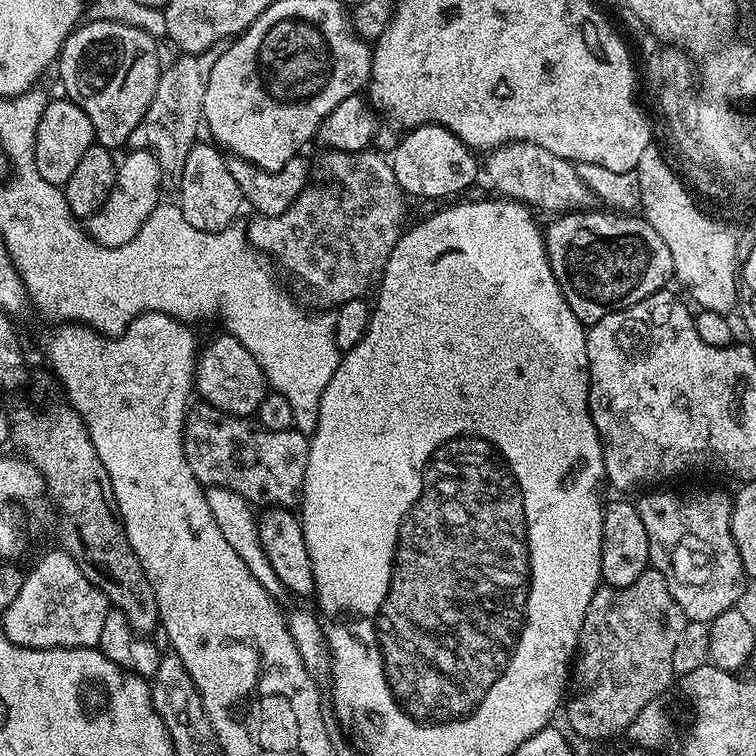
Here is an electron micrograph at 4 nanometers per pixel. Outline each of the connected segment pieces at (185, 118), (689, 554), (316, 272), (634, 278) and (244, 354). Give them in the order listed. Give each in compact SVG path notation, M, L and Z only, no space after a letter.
M215 47L193 56L177 55L177 60L161 71L158 90L154 90L154 98L132 135L131 147L147 148L152 152L160 164L163 179L167 183L169 180L172 186L179 185L182 166L186 166L186 154L190 154L199 137L196 135L202 132L206 82L210 82L210 70L214 70L214 62L218 62L220 53L221 49Z
M656 490L645 491L641 495L645 496L635 501L642 526L646 526L646 538L650 538L651 567L657 568L662 578L666 578L666 586L670 586L670 594L674 594L674 602L682 606L687 620L709 625L718 614L741 603L740 595L746 585L742 558L730 530L733 497L724 492L692 492L689 496L679 496L676 492L652 491Z
M329 151L324 168L336 179L337 185L332 184L329 188L309 186L285 212L277 216L257 215L256 221L246 228L249 241L259 251L271 257L281 269L284 267L298 283L305 284L324 304L339 306L367 297L367 292L371 293L374 285L383 277L386 262L402 235L400 223L404 220L406 197L398 187L398 178L394 178L389 157L385 153L383 156L380 152L372 151Z
M572 210L560 214L549 228L543 229L544 245L550 262L550 270L566 298L566 306L574 310L581 324L597 324L606 314L642 302L650 294L667 289L668 279L673 279L670 246L662 242L662 237L648 221L636 216L615 216L612 212L592 212L593 210Z
M227 334L219 335L205 348L203 345L199 349L194 377L195 391L205 404L235 416L251 417L266 394L264 372L258 366L258 362L254 362L254 354L250 354L250 350L246 350L246 346L238 342L238 338Z

